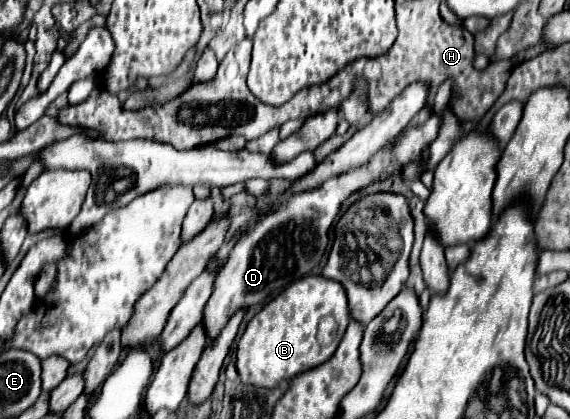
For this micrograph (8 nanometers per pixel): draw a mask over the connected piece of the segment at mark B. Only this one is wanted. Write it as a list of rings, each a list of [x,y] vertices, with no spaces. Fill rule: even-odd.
[[[309,275],[303,279],[297,279],[289,289],[279,293],[275,299],[271,299],[247,325],[243,337],[237,345],[237,371],[245,385],[257,385],[273,389],[283,379],[293,379],[299,373],[305,373],[309,369],[315,369],[323,365],[333,353],[335,353],[346,329],[349,325],[349,309],[347,309],[347,295],[341,283],[321,277],[321,275]],[[326,316],[335,317],[338,331],[336,339],[330,344],[317,341],[317,325]]]

